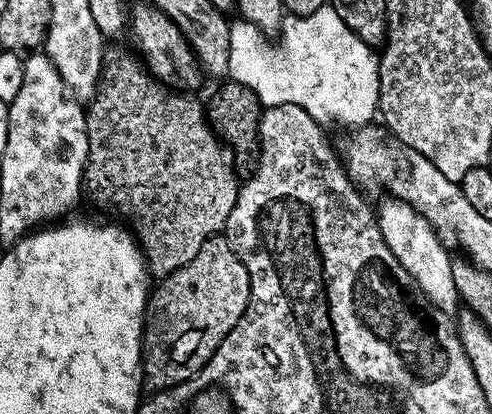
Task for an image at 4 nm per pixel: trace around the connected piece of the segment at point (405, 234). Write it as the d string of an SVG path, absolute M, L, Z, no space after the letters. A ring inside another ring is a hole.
M392 196L386 199L380 208L377 208L377 219L389 250L393 251L393 256L397 258L401 266L409 271L410 276L417 282L418 288L425 294L432 307L436 307L448 316L456 315L461 301L457 288L453 284L454 261L441 244L443 242L439 234L411 204Z

